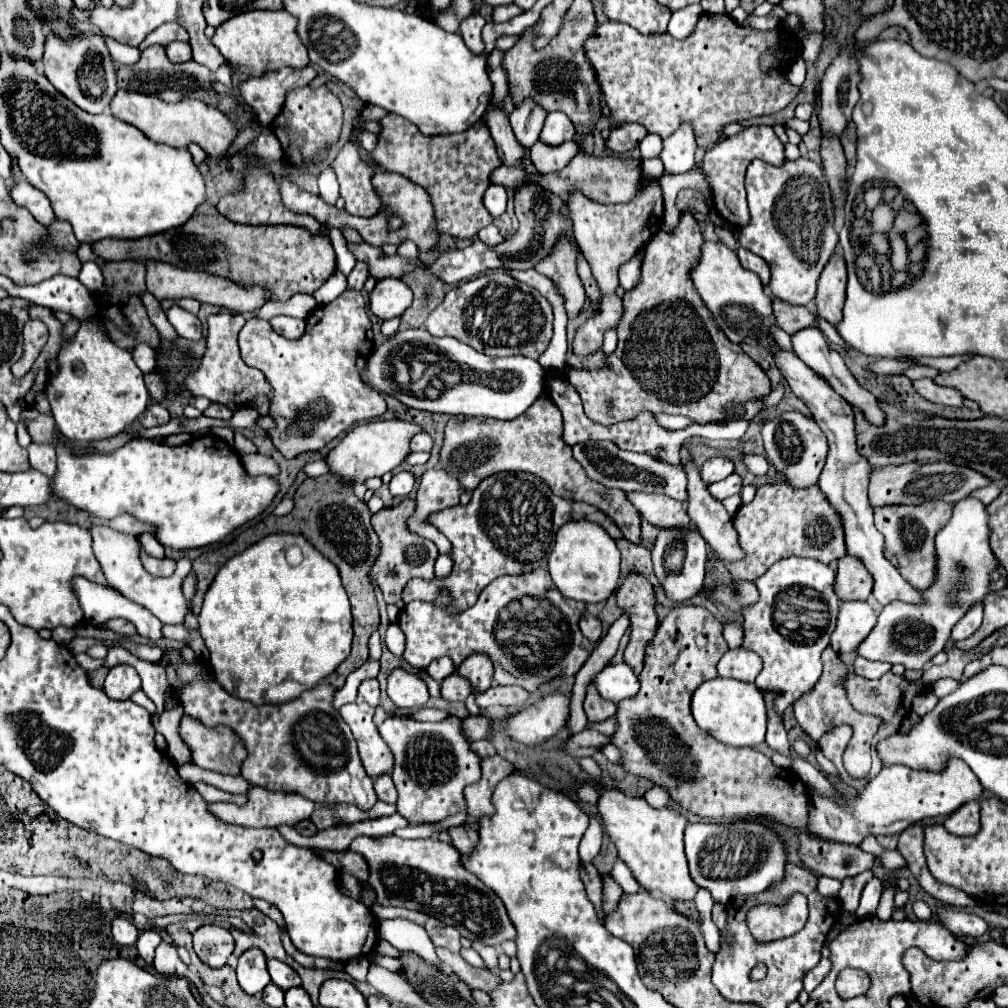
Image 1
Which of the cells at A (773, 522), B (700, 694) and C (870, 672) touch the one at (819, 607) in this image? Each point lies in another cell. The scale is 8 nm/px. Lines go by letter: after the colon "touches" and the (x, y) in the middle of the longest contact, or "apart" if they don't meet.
A: touches (792, 556)
B: touches (757, 687)
C: apart

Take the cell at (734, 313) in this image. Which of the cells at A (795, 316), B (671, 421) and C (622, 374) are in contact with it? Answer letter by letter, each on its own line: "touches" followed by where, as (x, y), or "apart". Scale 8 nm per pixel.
A: touches (772, 311)
B: apart
C: touches (705, 303)

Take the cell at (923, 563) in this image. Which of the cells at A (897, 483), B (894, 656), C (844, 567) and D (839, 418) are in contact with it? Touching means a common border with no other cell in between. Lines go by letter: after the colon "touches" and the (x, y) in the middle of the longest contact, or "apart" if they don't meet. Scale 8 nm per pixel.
A: touches (916, 504)
B: touches (935, 549)
C: apart
D: touches (890, 559)

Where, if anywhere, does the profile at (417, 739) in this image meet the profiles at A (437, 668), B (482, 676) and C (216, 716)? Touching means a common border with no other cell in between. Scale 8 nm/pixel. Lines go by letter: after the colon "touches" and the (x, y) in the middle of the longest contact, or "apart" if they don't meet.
A: apart
B: apart
C: touches (374, 790)

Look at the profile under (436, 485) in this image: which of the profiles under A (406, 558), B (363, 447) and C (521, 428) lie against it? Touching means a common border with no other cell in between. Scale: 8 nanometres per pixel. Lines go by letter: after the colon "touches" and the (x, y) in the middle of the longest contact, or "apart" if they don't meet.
A: touches (419, 535)
B: apart
C: touches (452, 475)

